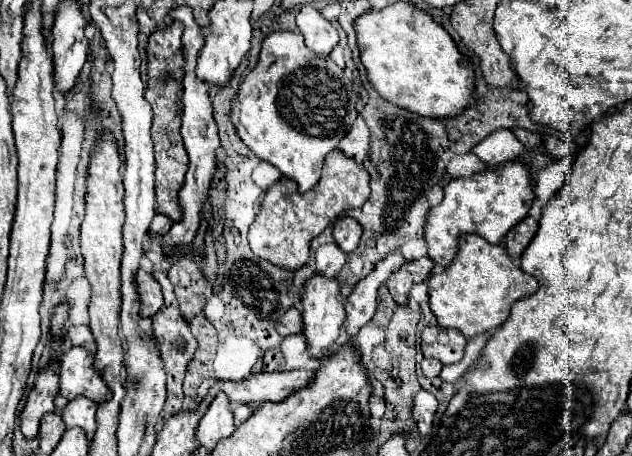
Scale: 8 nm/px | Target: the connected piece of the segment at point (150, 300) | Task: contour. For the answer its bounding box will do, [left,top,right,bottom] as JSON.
[137,270,163,318]

